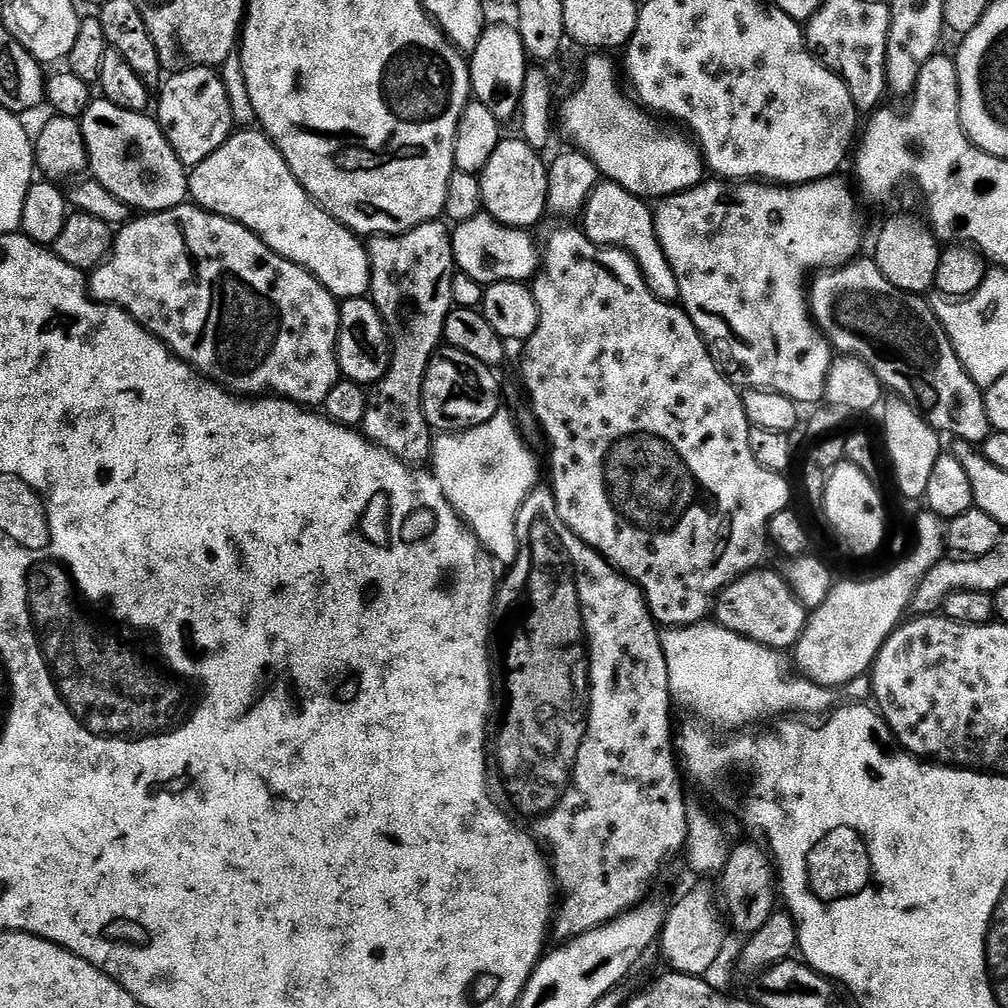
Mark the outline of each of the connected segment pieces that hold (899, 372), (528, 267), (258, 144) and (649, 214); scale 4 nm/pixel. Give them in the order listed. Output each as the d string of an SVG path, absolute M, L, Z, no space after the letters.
M857 258L835 270L824 270L815 277L812 292L807 293L810 316L821 336L837 353L856 357L874 372L883 387L894 392L920 413L930 427L945 437L964 440L973 446L983 445L993 431L984 405L984 392L968 376L962 362L956 356L952 339L940 325L940 319L932 311L929 301L919 295L898 290L878 270L875 259Z
M481 214L470 218L466 222L455 225L451 229L452 233L452 253L456 259L456 267L470 278L474 278L485 286L497 284L498 282L528 282L535 277L538 271L538 250L532 246L532 240L527 231L519 228L507 228L504 224L492 219L487 214Z
M233 131L210 158L191 169L188 176L191 203L249 228L269 250L308 269L327 292L341 301L367 297L372 267L361 237L325 212L292 176L290 166L271 139L263 131L255 131Z
M600 182L584 201L583 216L582 230L595 244L620 248L630 253L644 275L648 288L658 299L679 301L678 278L660 245L653 209L641 197L622 190L622 186L617 184Z

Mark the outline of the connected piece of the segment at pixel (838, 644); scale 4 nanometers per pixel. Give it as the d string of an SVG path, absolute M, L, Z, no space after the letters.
M931 510L924 513L916 520L916 545L912 553L901 564L893 566L889 572L876 576L873 580L844 580L833 583L830 594L822 606L811 609L808 622L804 626L804 633L794 649L794 662L800 666L799 671L815 684L821 684L824 688L846 686L851 680L861 679L871 669L876 661L876 655L882 650L882 646L890 638L890 634L900 627L905 619L904 611L913 607L913 600L919 584L936 563L946 556L946 524L941 517Z

